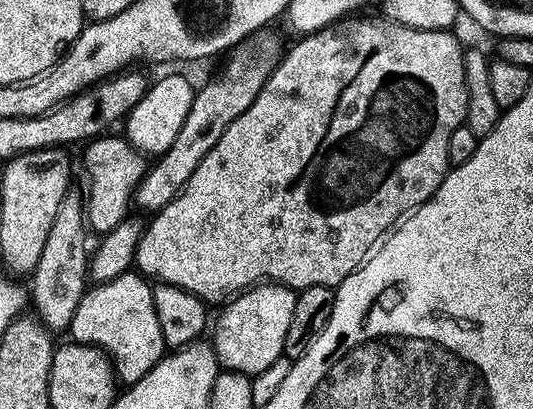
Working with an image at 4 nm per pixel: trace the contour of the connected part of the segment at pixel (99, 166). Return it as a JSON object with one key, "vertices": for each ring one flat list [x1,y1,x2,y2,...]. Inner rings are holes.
{"vertices":[[105,134,95,137,85,147,89,148,84,152,84,170,88,174,89,184,88,192,86,191,86,224,93,233,95,233,94,231,98,232,97,234,105,234,114,230,129,215,128,203,129,206,133,203,136,188,142,182,146,171,145,157,133,148,126,139,112,135]]}

